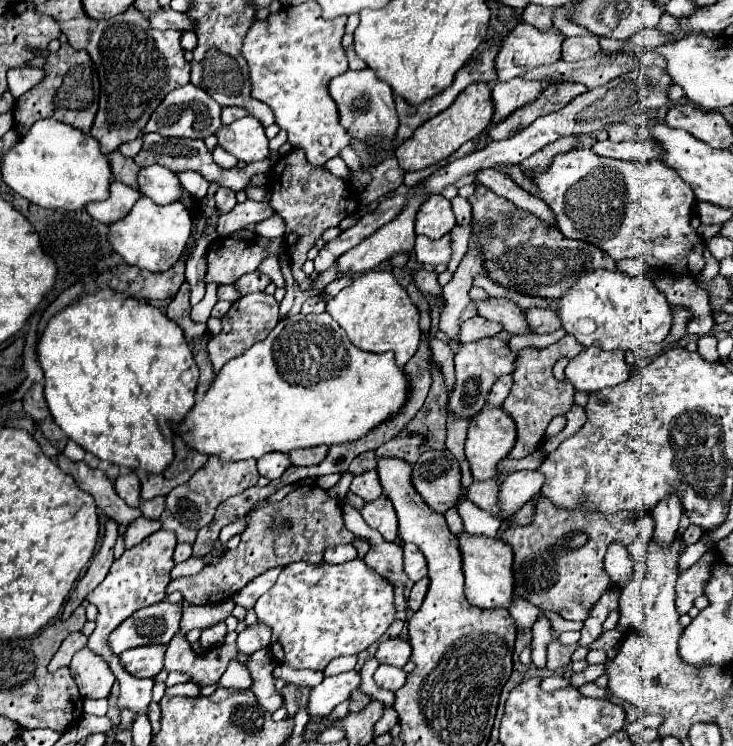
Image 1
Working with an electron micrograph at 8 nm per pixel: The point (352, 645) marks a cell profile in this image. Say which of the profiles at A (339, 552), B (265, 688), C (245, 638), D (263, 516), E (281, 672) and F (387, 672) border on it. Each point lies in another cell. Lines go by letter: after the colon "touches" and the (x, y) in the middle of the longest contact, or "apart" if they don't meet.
A: touches (339, 563)
B: touches (271, 655)
C: touches (269, 632)
D: touches (304, 561)
E: touches (299, 669)
F: apart

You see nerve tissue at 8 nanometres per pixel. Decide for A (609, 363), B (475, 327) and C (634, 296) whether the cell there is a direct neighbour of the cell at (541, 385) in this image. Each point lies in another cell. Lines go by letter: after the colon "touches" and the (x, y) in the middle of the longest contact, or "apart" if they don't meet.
A: touches (572, 384)
B: apart
C: touches (576, 339)

